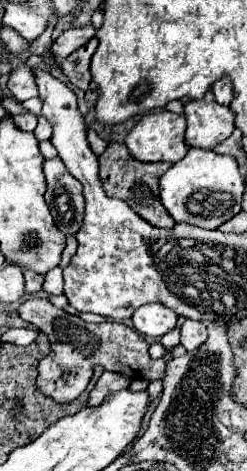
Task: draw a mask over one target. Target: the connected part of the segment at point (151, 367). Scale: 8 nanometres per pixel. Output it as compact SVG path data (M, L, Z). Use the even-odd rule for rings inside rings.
M31 297L23 301L17 309L19 317L31 323L35 329L43 331L49 337L51 353L39 363L37 387L55 399L57 403L75 401L87 387L93 371L93 365L103 365L107 371L121 373L125 377L155 381L165 375L165 361L149 357L147 341L133 329L123 323L85 323L77 315L69 315L63 309L53 307L45 297ZM65 375L65 377L63 377Z

